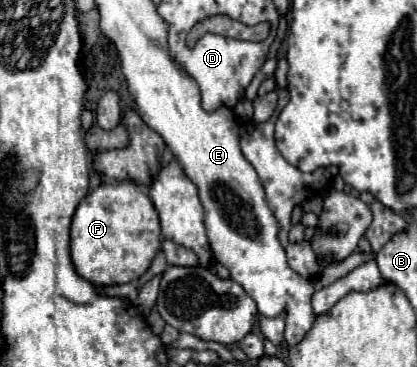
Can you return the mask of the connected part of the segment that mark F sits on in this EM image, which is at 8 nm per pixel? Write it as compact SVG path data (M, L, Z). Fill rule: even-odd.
M135 181L103 183L79 203L71 225L71 257L81 277L95 285L137 281L161 249L159 217L149 195Z

